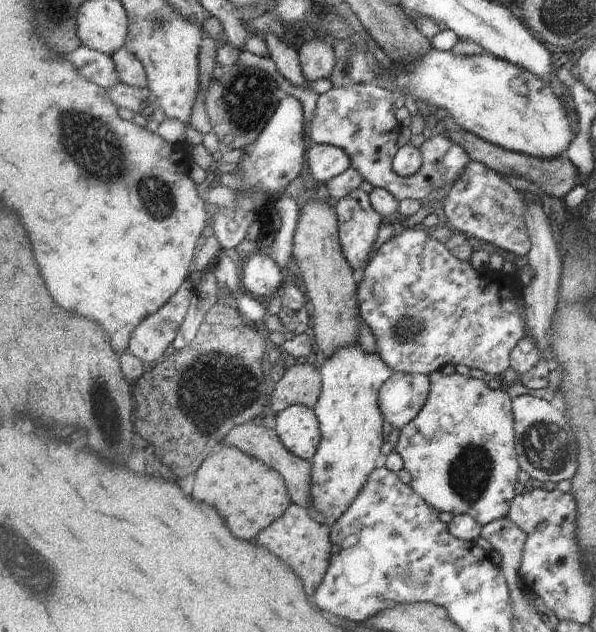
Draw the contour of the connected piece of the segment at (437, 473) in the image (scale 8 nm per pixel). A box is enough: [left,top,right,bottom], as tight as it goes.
[395,370,521,527]

